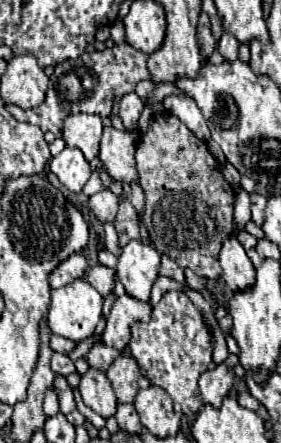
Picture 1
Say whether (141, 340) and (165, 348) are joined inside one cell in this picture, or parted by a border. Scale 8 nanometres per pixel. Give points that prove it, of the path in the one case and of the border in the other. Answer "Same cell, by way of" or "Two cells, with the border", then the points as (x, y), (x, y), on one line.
Same cell, by way of (144, 344)

